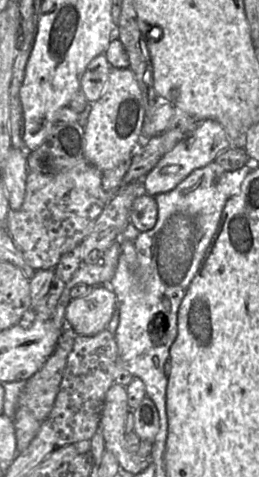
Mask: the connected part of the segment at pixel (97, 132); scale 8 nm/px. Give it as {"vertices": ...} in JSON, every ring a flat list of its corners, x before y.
{"vertices":[[111,67,102,96,90,105,91,109,83,128,83,156,103,173,129,158,132,159,142,139,143,97,130,68]]}

